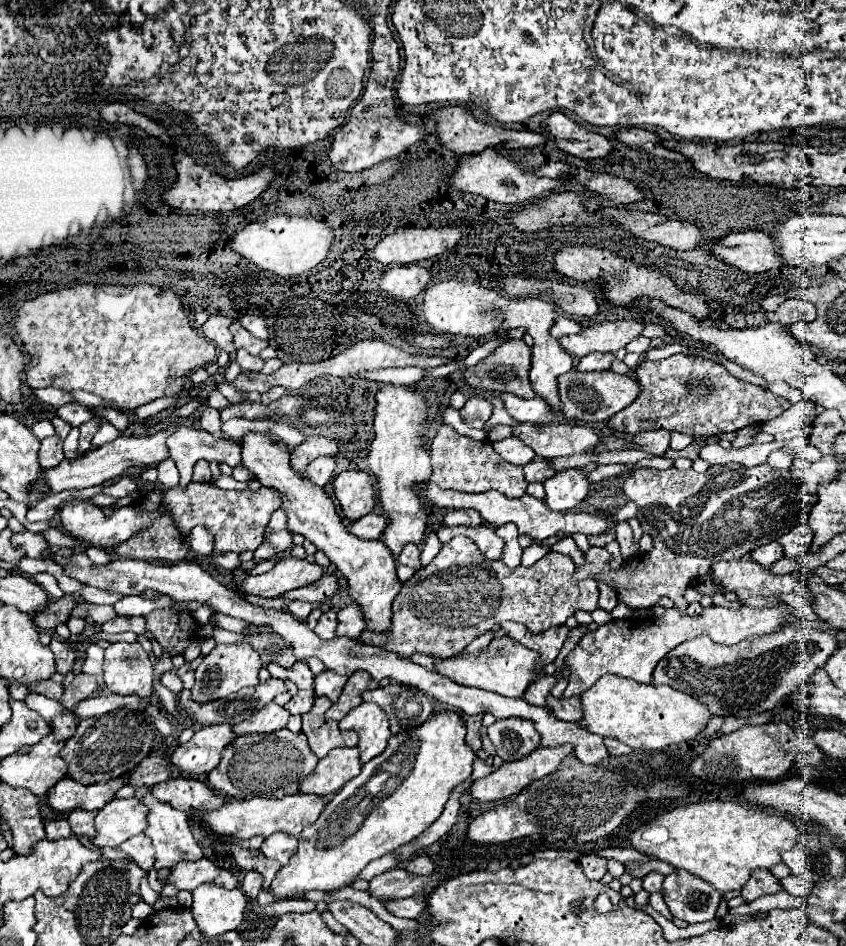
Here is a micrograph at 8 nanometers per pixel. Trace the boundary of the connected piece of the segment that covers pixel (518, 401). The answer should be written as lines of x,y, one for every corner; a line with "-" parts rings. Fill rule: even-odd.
500,394
506,404
508,414
518,422
534,422
534,424
550,424
550,422
566,422
566,416
560,410
552,410
544,398
524,400
514,394

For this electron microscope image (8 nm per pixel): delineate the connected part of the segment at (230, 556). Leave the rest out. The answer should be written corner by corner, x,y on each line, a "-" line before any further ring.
226,552
222,556
212,556
212,562
218,570
236,570
240,566
240,554

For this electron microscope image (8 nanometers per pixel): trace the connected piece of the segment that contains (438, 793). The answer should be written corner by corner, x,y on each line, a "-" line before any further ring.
436,712
432,718
428,718
428,722
404,734
390,736
388,748
380,756
372,758
372,762
366,762
362,772
344,784
344,788
328,802
324,814
320,814
312,826
304,826
298,838
296,854
292,856
290,864
280,868
270,892
278,900
292,900
294,894
306,894
312,890
338,890
352,884
370,860
408,844
442,814
452,790
472,774
474,760
476,756
466,742
466,724
458,712

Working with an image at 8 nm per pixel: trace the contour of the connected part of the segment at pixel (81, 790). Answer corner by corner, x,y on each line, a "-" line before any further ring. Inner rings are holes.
124,774
116,780
84,786
82,782
72,782
72,778
66,776
48,792
48,804
56,812
70,812
74,808
100,810
100,806
110,802
114,794
128,782
128,778
130,774

